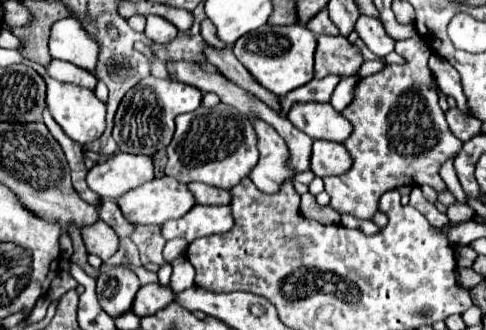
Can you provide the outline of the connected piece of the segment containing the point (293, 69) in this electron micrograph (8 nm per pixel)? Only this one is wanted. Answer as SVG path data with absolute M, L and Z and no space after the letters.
M299 24L291 26L261 26L255 32L249 32L235 42L233 48L237 60L257 78L257 82L277 96L285 96L287 92L307 84L313 78L313 52L315 52L315 36L311 30Z

